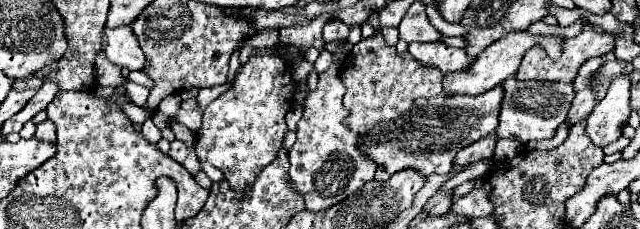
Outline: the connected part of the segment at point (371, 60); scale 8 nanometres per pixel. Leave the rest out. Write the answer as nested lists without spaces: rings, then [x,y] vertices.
[[[374,34],[360,40],[342,68],[342,82],[346,86],[344,106],[350,110],[346,126],[354,132],[364,132],[362,144],[370,158],[374,158],[388,174],[402,168],[416,168],[422,174],[448,174],[458,148],[470,146],[482,136],[488,136],[498,126],[502,86],[496,86],[480,96],[448,96],[442,92],[442,72],[432,66],[422,66],[410,54],[396,54],[394,46],[388,46],[382,34]]]

